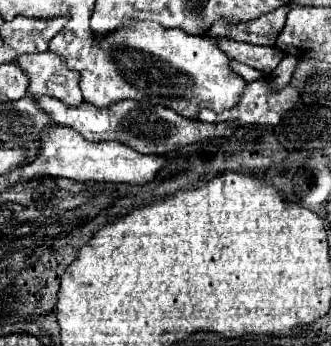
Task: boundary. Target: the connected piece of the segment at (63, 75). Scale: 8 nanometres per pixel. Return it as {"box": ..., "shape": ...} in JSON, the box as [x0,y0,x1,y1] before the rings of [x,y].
{"box":[18,51,84,107],"shape":[[[46,51],[46,53],[22,55],[18,57],[18,65],[24,69],[30,81],[28,93],[50,95],[72,107],[84,103],[78,85],[80,73],[70,71],[56,53]]]}

